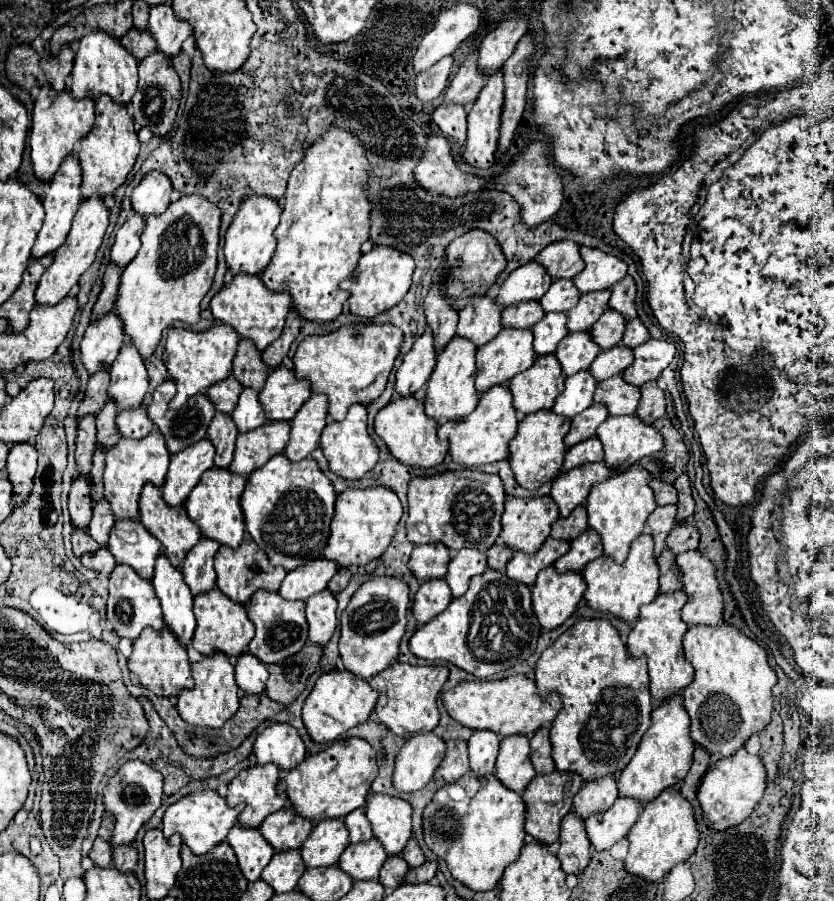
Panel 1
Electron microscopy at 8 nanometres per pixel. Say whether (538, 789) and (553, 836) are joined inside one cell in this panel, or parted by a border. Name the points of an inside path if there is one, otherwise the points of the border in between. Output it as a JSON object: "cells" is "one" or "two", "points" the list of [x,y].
{"cells":"one","points":[[540,817]]}

